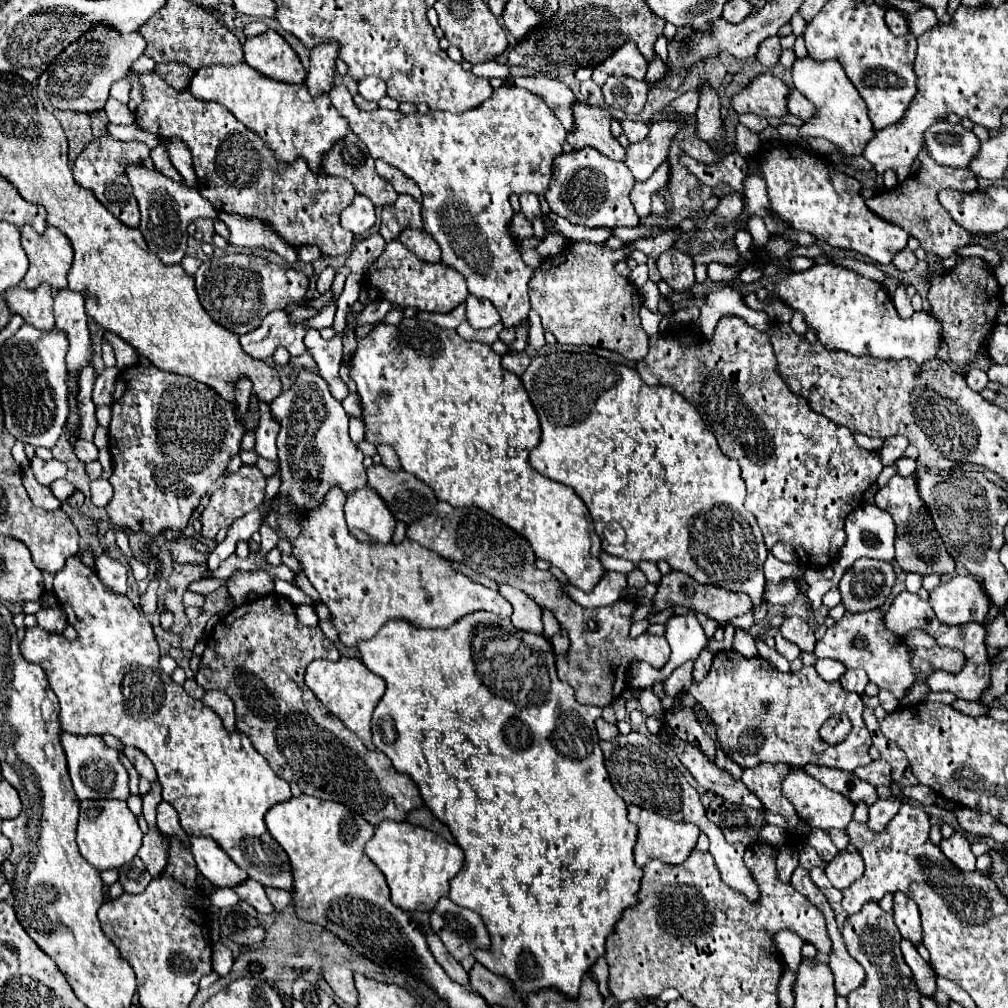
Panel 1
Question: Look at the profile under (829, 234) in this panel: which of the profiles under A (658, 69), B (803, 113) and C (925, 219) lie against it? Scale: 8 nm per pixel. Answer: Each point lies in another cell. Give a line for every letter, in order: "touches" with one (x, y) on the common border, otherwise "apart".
A: apart
B: apart
C: touches (886, 220)

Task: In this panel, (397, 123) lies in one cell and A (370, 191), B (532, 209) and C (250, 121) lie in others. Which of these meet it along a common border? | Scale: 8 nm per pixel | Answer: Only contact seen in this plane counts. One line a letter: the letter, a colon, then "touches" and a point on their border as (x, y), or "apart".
A: touches (363, 143)
B: touches (529, 192)
C: touches (331, 104)

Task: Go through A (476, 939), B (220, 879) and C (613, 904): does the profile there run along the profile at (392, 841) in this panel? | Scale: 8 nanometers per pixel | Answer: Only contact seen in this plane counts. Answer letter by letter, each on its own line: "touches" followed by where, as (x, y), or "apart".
A: touches (436, 902)
B: apart
C: touches (459, 869)

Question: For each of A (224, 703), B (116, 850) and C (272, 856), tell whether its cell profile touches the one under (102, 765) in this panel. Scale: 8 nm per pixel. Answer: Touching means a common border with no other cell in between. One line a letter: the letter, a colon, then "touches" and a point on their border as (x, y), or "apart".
A: apart
B: touches (104, 798)
C: touches (81, 734)

